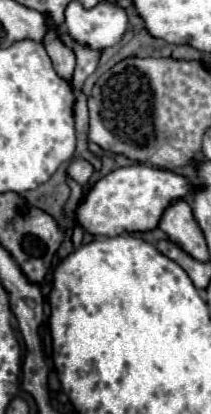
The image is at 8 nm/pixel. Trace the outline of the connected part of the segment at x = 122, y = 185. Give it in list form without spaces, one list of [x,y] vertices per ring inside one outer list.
[[[125,166],[101,176],[91,190],[83,196],[73,212],[73,222],[93,236],[119,236],[129,232],[145,232],[157,228],[161,214],[167,204],[185,198],[195,188],[193,182],[185,180],[167,170],[151,166]]]

